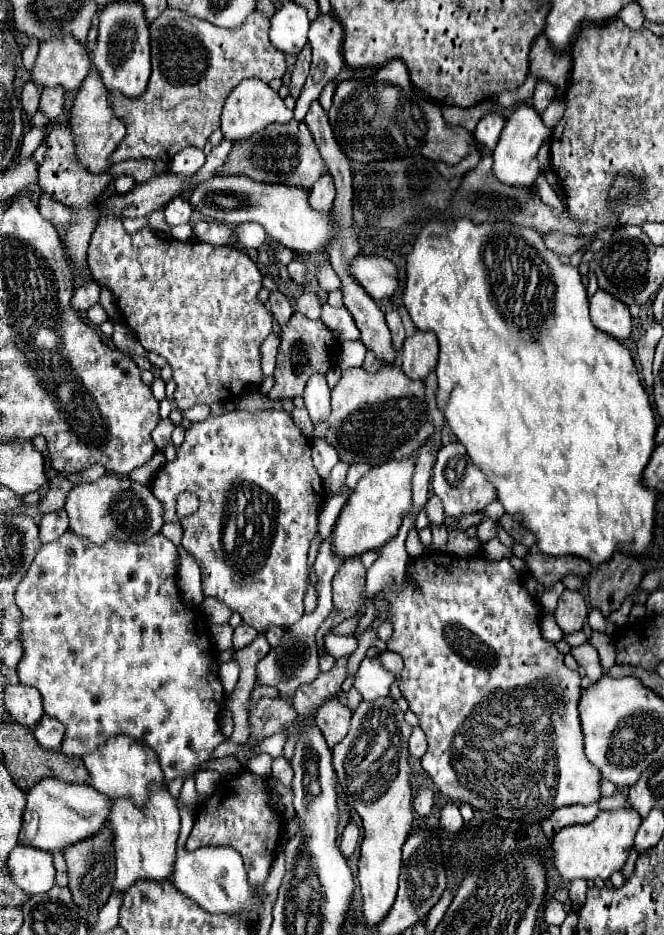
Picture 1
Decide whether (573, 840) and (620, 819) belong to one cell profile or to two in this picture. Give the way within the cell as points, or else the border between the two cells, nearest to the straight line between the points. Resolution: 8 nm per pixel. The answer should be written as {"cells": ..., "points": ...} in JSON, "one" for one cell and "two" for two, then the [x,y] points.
{"cells":"one","points":[[584,846]]}

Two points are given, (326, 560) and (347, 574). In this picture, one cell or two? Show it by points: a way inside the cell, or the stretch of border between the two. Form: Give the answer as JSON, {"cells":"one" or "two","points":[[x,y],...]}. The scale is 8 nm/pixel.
{"cells":"two","points":[[318,648],[316,633],[320,625],[331,613],[331,610],[333,610],[332,581],[344,559]]}

